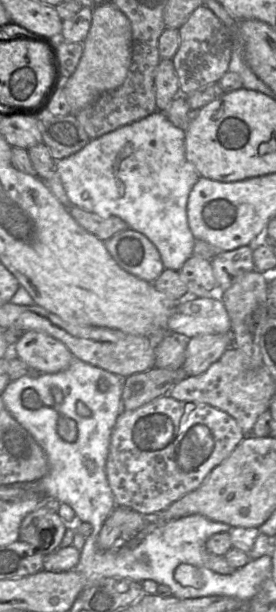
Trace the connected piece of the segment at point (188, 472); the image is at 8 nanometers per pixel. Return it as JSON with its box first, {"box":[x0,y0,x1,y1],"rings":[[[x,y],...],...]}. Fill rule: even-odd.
{"box":[106,397,244,517],"rings":[[[158,397],[140,408],[122,411],[113,427],[106,462],[106,475],[117,507],[155,517],[183,495],[198,488],[244,438],[237,422],[227,413],[206,404]]]}

